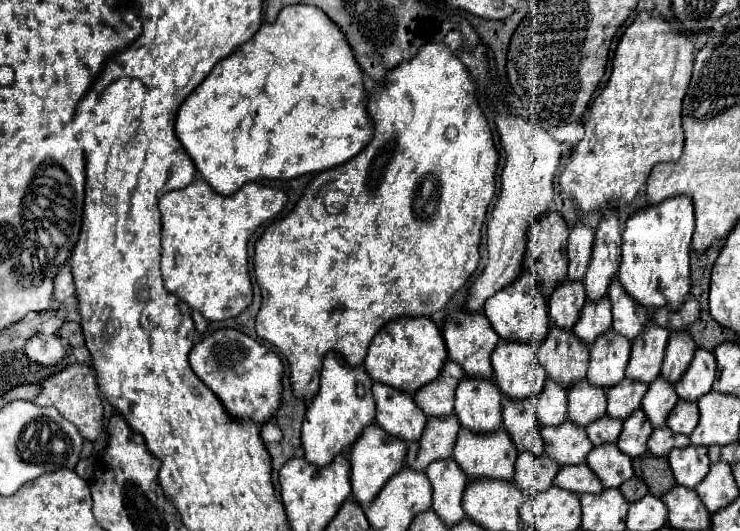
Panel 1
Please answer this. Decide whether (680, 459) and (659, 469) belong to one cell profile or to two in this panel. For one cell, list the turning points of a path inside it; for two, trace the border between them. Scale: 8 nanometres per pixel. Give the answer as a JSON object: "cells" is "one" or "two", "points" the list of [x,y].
{"cells":"two","points":[[667,456],[671,470],[673,471],[675,480],[677,482]]}

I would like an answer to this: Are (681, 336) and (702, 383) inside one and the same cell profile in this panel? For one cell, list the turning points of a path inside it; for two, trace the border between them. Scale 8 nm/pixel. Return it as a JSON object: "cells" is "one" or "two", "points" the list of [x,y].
{"cells":"two","points":[[675,384],[679,382],[684,371],[687,371],[697,347]]}

